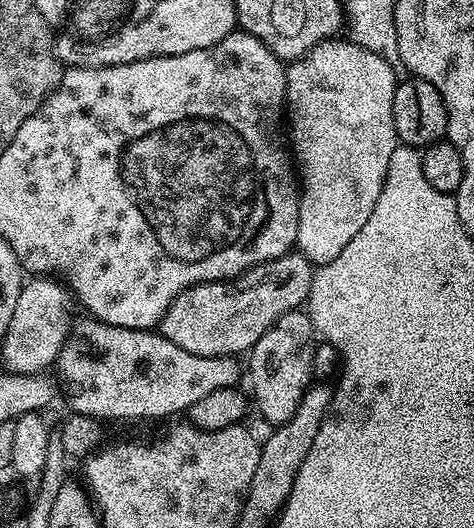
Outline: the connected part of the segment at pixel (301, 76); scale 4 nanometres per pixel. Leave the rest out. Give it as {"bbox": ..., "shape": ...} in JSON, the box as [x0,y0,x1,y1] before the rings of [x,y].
{"bbox":[286,38,398,265],"shape":[[[347,38],[322,40],[307,56],[287,65],[286,124],[292,127],[290,148],[302,181],[295,247],[313,265],[329,264],[342,254],[342,250],[346,250],[350,238],[354,238],[354,234],[362,230],[366,218],[370,218],[378,194],[382,194],[390,154],[394,154],[398,146],[394,130],[394,90],[397,83],[397,73],[382,57]]]}

